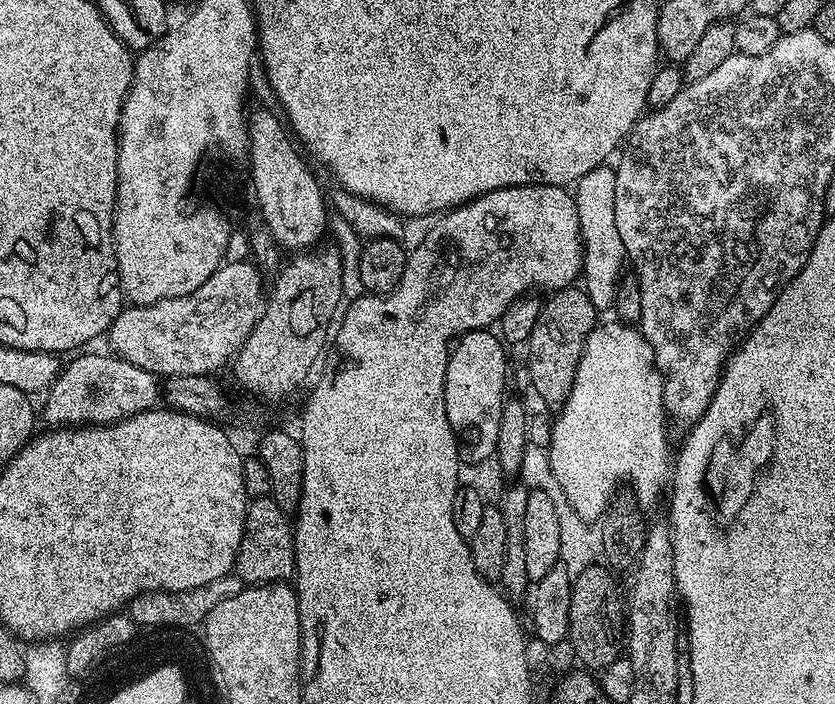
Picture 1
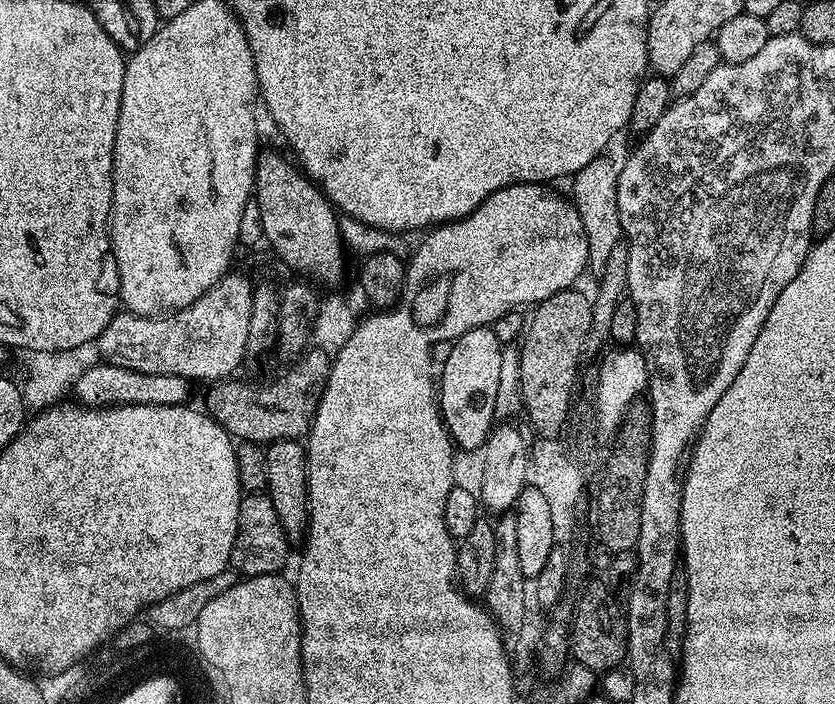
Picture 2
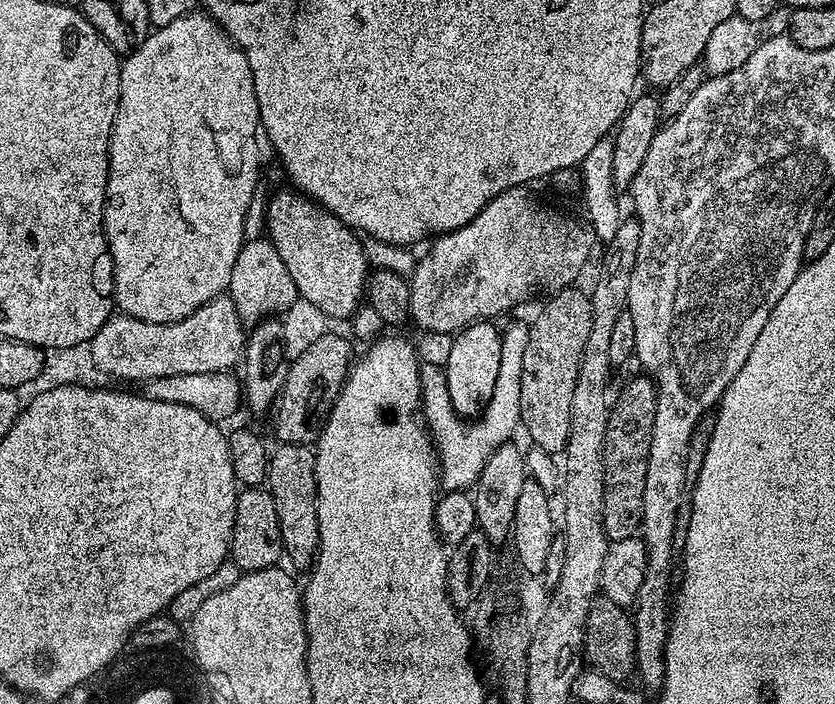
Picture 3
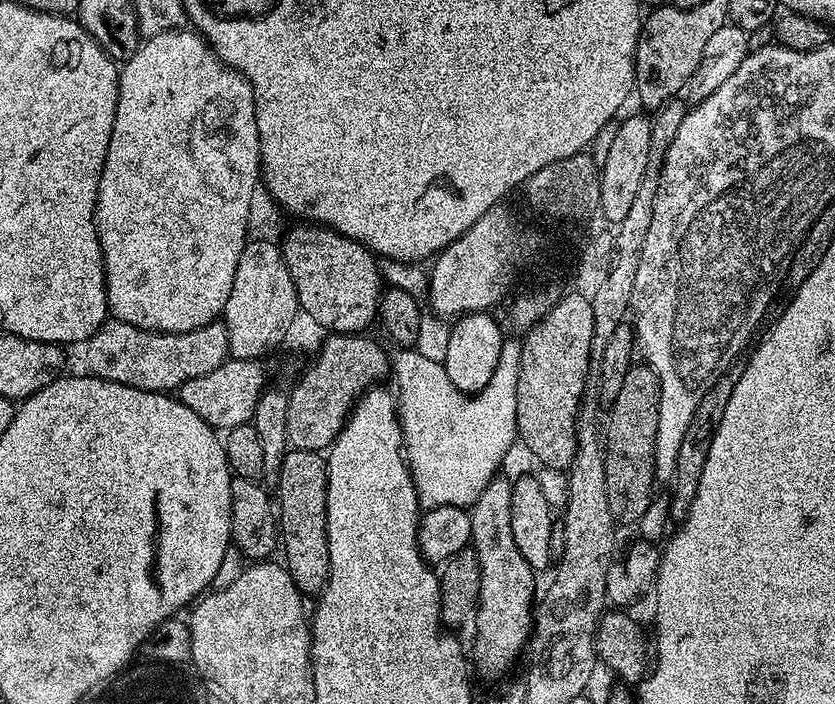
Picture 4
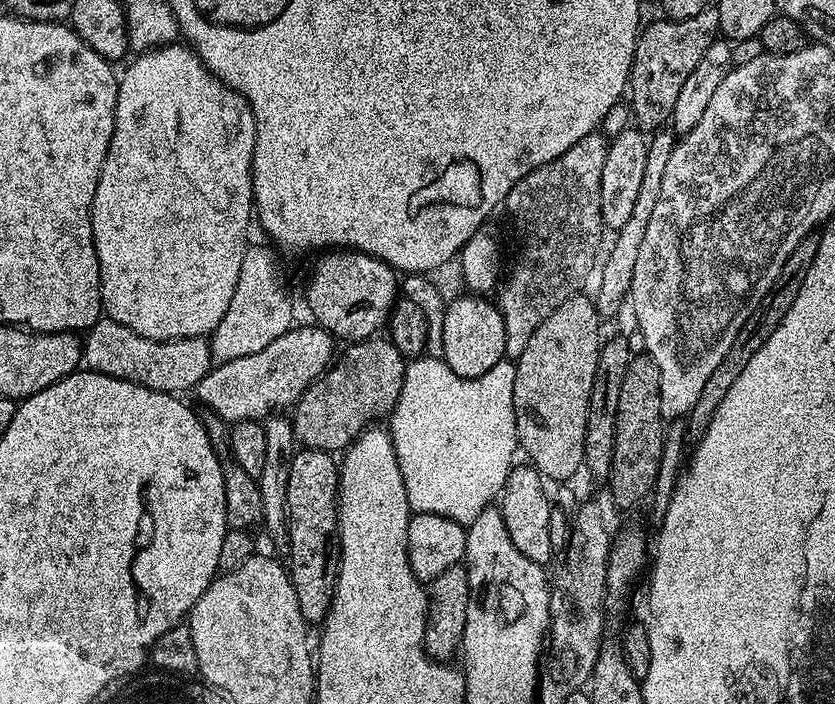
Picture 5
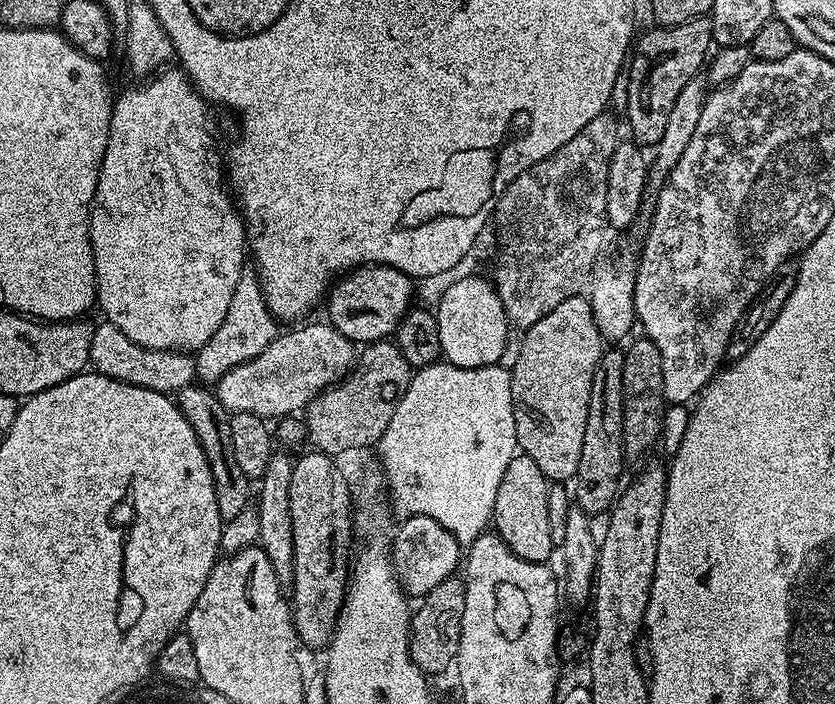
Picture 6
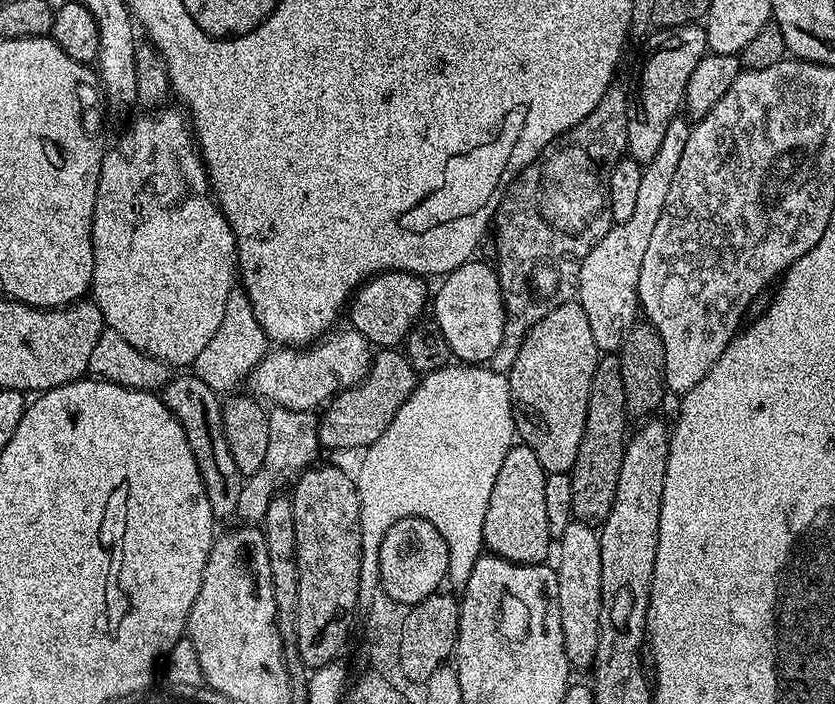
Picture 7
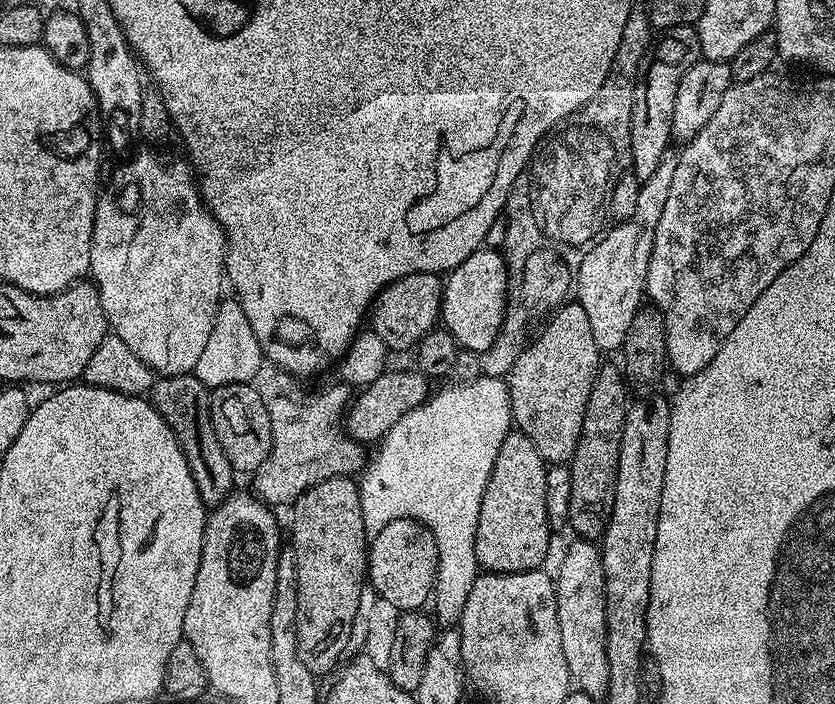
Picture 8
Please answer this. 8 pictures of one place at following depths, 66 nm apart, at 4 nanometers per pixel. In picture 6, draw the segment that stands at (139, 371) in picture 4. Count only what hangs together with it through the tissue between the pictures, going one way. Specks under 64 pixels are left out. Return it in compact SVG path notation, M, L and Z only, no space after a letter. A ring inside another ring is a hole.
M100 322L100 325L97 323L92 329L90 364L106 378L165 394L181 392L197 379L196 361L189 353L150 350L146 346L138 346L138 342L130 342L130 338L126 338L118 326L107 322Z

